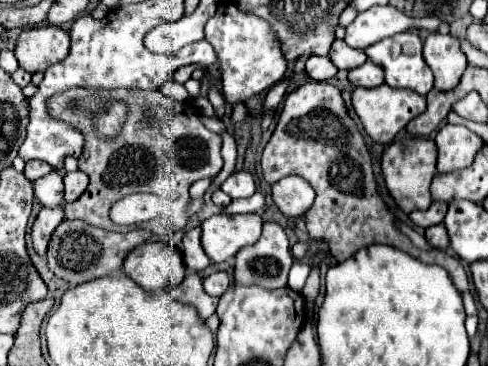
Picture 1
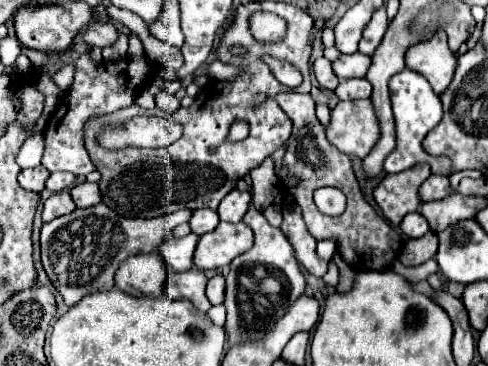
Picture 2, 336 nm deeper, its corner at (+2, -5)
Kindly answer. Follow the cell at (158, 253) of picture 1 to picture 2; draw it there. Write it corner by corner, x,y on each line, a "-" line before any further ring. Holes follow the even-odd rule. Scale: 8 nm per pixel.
159,252
129,256
117,270
115,286
123,292
139,292
141,296
161,296
165,290
167,272

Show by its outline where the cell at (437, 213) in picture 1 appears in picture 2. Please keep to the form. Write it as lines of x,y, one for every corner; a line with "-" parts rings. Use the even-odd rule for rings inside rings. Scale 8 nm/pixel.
411,212
403,218
401,222
401,230
407,238
421,238
425,236
431,228
429,228
429,222
419,214
419,212

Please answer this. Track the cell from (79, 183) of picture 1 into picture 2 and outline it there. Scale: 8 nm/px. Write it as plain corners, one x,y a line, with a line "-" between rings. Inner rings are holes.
81,182
71,188
71,198
77,204
77,208
89,208
101,202
99,186
93,182

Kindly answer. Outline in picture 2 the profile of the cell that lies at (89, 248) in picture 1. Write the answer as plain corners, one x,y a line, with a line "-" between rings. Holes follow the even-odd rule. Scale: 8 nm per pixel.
97,204
91,208
75,210
71,214
59,216
41,228
41,262
43,268
53,282
53,286
59,290
67,306
77,304
83,296
99,292
99,290
111,290
115,286
113,276
119,264
133,256
143,252
157,252
161,242
167,234
172,234
175,226
181,222
189,222
191,210
181,209
163,218
123,218
105,204

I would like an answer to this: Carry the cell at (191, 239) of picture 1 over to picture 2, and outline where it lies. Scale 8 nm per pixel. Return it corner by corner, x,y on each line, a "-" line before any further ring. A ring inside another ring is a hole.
169,234
165,238
159,252
171,272
177,274
177,272
185,272
185,270
193,268
193,252
195,252
197,240
199,240
197,234
189,234
183,238
175,238

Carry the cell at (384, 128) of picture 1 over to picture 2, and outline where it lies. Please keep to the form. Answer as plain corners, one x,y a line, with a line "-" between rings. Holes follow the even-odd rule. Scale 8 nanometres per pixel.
371,100
339,102
331,110
327,140
341,152
365,158
381,138
379,118

